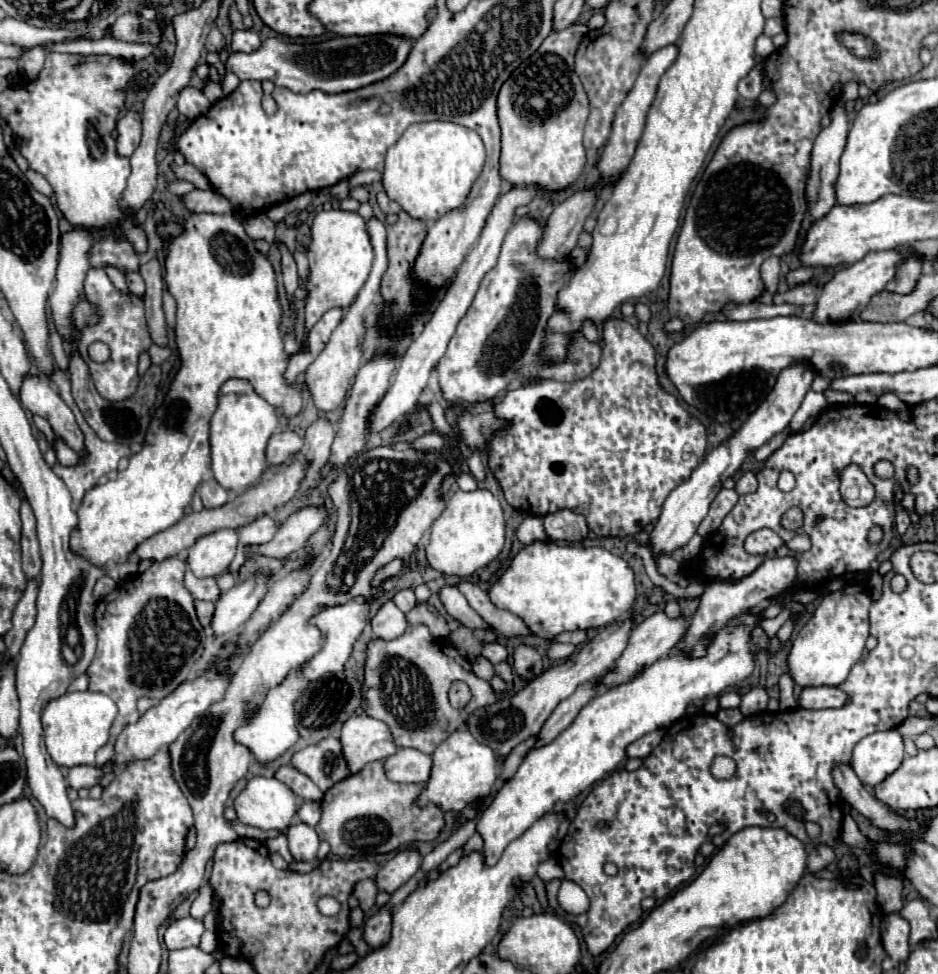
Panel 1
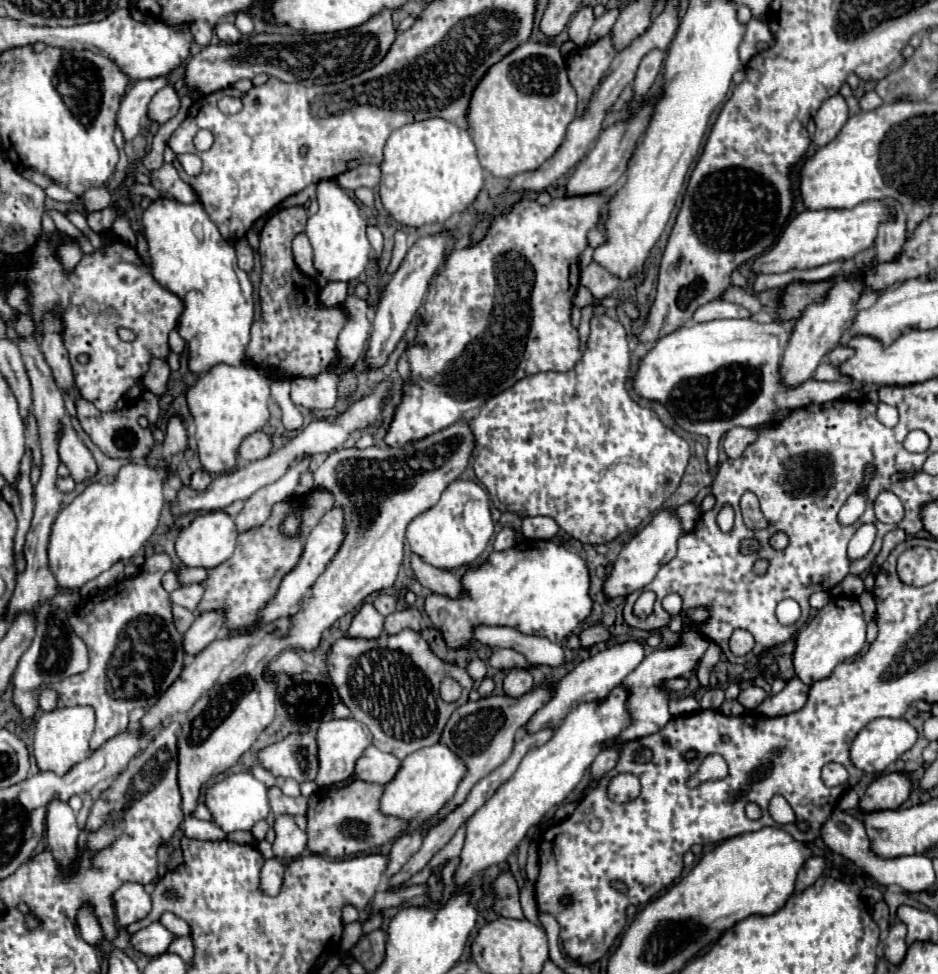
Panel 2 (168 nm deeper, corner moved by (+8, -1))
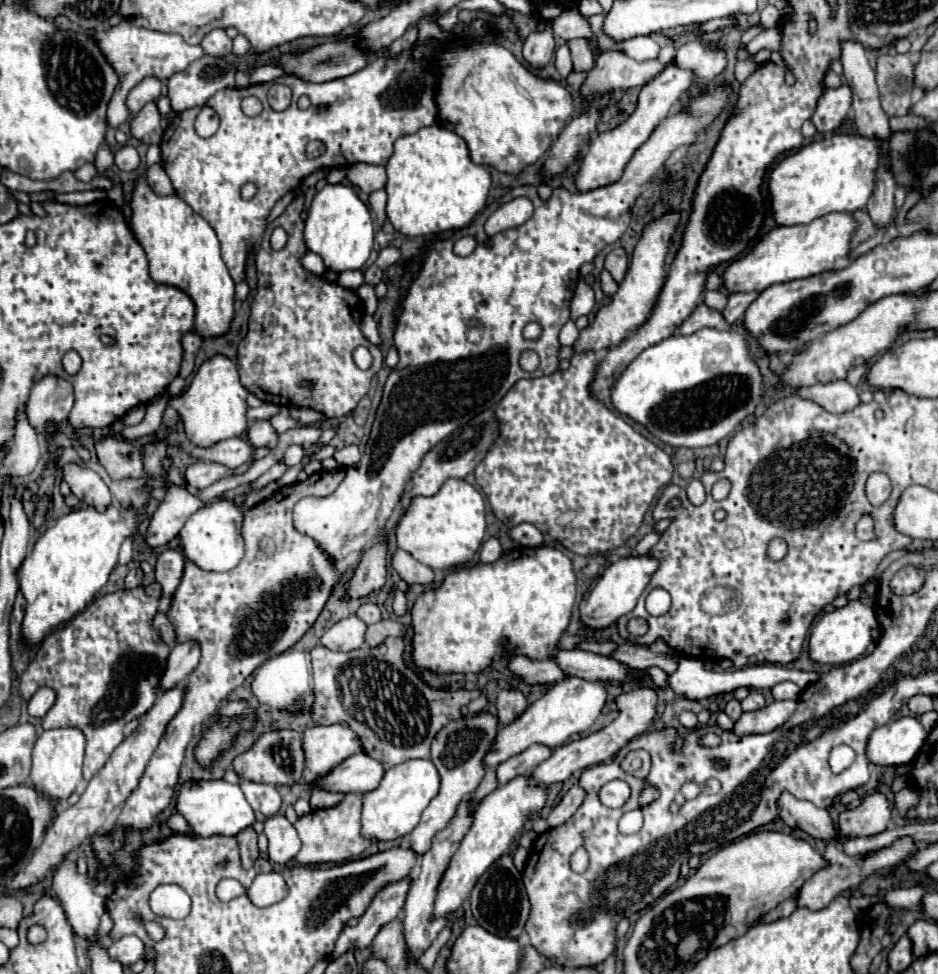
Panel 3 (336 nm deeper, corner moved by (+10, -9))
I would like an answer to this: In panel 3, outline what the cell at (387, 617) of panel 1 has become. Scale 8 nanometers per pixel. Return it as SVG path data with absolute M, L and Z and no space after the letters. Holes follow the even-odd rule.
M348 616L340 622L336 622L324 636L322 644L330 650L340 650L340 652L352 652L360 646L364 646L364 636L366 636L366 622L362 622L358 616Z

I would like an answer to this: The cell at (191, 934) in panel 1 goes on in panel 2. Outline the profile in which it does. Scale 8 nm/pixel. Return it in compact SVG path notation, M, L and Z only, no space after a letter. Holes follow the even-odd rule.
M154 922L154 924L138 930L138 932L132 934L132 938L130 938L132 946L134 946L138 952L146 954L146 956L164 954L172 940L174 940L174 936L172 936L160 922Z

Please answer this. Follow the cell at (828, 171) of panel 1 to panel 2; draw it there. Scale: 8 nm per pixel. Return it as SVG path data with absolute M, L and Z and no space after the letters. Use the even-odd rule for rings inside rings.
M834 94L828 100L824 100L814 116L816 122L814 144L824 146L830 140L834 140L840 128L846 124L846 120L848 120L848 104L840 94Z

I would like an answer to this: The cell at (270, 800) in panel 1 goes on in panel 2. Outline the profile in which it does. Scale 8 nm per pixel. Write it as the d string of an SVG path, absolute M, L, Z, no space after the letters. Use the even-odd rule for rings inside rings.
M242 772L242 774L232 774L226 776L222 782L210 786L204 792L204 804L212 812L212 822L222 828L224 832L234 832L234 830L252 830L252 826L266 818L270 812L268 796L266 796L266 786L260 784L252 774Z

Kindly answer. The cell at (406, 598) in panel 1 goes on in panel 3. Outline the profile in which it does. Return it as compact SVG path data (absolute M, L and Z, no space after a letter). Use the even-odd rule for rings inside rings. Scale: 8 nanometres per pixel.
M372 602L362 604L362 606L358 608L356 616L362 618L366 624L374 624L374 622L380 622L380 620L382 620L382 612L380 612L380 608L378 608L376 604L372 604Z

